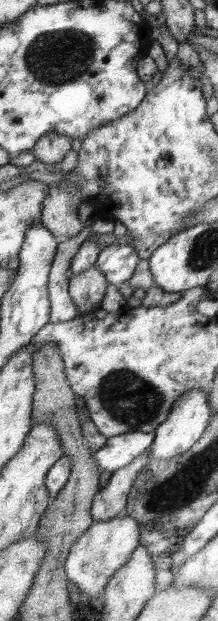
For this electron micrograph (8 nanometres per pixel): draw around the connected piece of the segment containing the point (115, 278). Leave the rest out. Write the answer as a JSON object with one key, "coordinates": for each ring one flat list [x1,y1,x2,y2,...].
{"coordinates":[[112,245,100,251,95,267,114,286,123,286,134,274,140,256,130,245]]}

